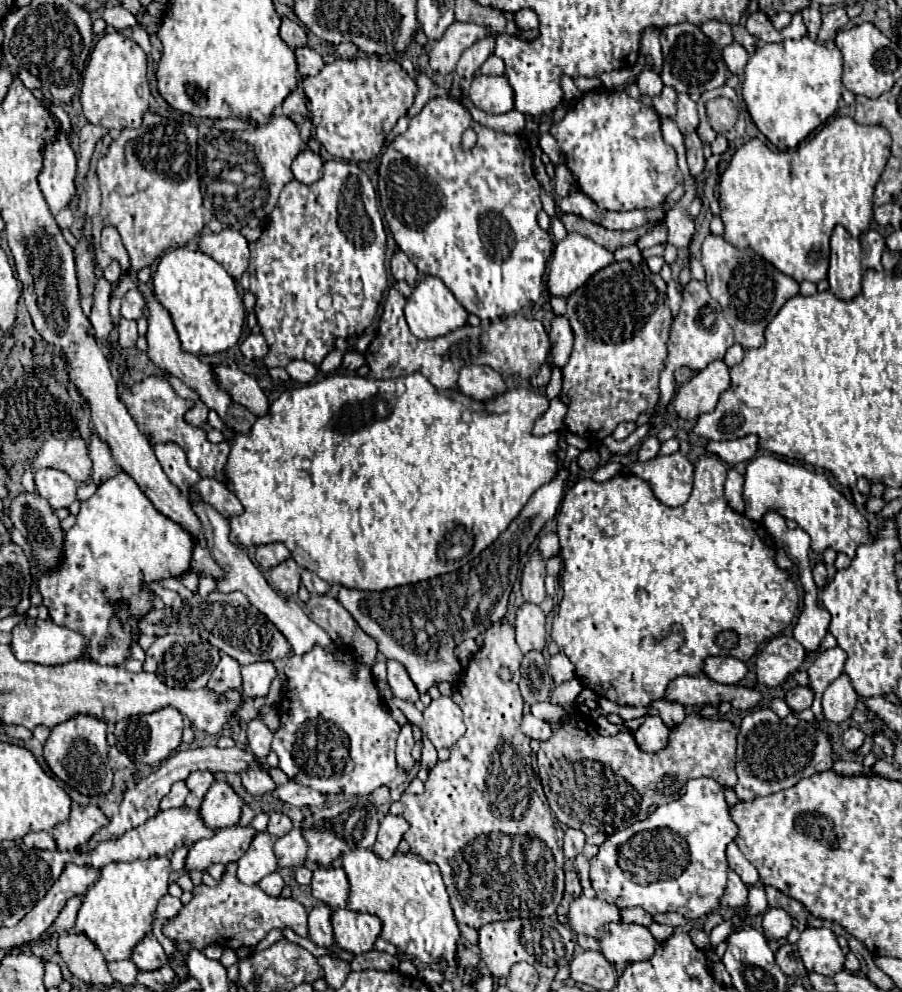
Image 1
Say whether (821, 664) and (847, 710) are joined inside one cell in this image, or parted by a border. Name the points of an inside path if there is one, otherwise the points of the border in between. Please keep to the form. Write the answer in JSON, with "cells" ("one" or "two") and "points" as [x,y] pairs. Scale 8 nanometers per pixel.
{"cells":"two","points":[[824,718],[822,711],[823,692],[829,687],[831,682],[834,682],[844,673]]}

